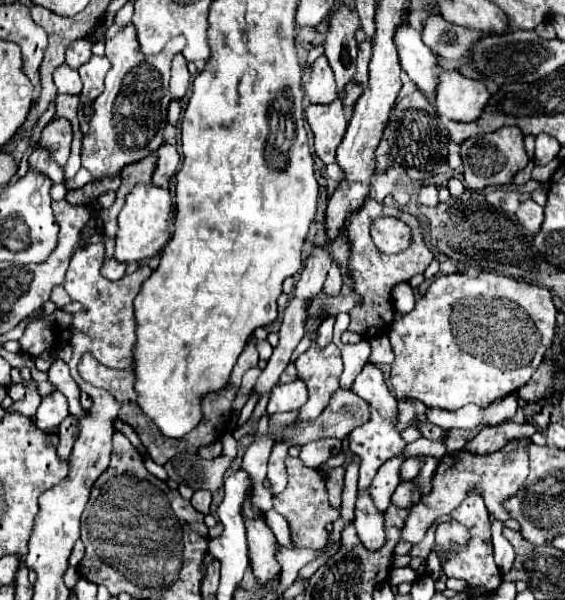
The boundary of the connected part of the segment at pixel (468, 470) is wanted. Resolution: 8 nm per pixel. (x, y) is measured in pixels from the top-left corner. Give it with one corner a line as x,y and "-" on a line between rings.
512,440
510,444
504,446
504,450
498,450
494,454
488,456
480,456
480,454
472,454
468,450
460,450
460,452
450,452
446,454
440,464
438,470
434,474
434,490
430,496
422,496
418,504
414,504
408,512
408,518
404,522
404,530
402,530
402,538
410,544
418,544
428,528
432,526
434,520
438,520
438,516
450,514
452,510
456,510
466,494
470,490
478,490
484,498
484,504
488,508
488,512
498,518
500,522
510,520
508,512
502,508
502,500
514,496
522,484
526,482
528,476
528,454
526,454
526,440

